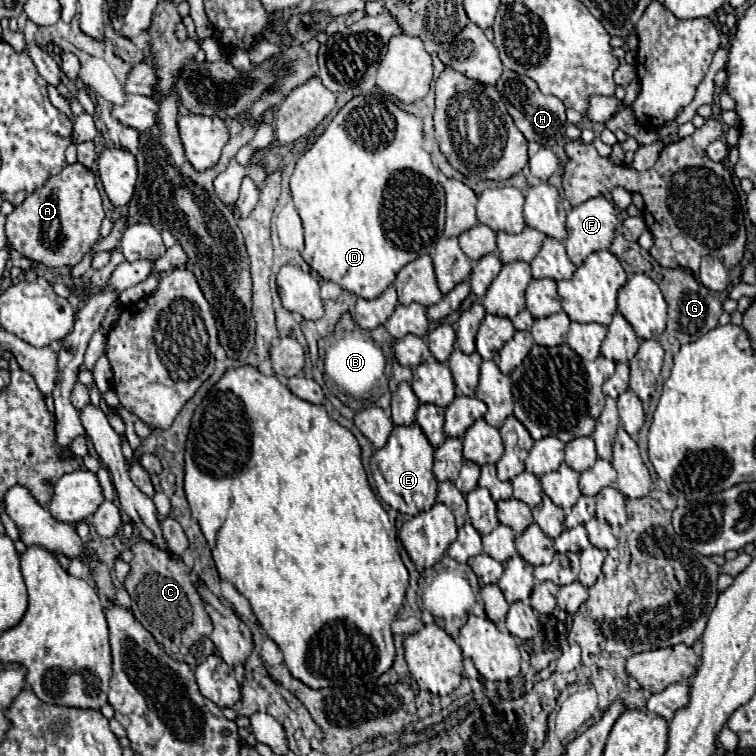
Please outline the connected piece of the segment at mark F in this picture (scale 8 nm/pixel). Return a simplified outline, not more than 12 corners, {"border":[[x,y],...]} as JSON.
{"border":[[604,196],[572,208],[564,242],[580,266],[608,250],[618,224]]}

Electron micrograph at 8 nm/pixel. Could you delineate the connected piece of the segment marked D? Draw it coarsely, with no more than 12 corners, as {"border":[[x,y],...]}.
{"border":[[356,96],[290,178],[302,258],[374,300],[444,232],[422,120]]}

